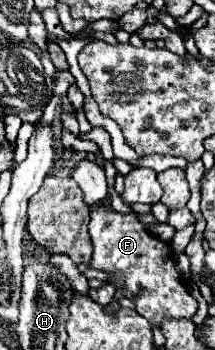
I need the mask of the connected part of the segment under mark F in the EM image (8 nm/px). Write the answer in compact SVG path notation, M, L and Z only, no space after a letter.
M107 199L93 203L89 207L89 215L89 235L93 241L91 267L109 271L115 283L123 283L119 287L125 287L125 297L135 303L139 315L143 315L151 325L161 325L165 317L191 319L195 315L197 301L181 283L181 277L175 271L171 247L167 243L149 233L133 211L119 213Z

